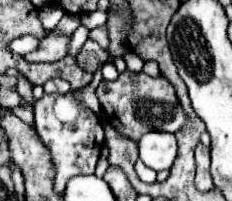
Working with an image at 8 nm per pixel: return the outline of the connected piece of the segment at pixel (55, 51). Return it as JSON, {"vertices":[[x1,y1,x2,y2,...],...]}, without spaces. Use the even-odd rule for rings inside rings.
{"vertices":[[48,31,46,39,42,39,36,53,28,53,26,59,32,63,60,61,62,57,68,55,68,45,70,45,70,35,60,35,58,31]]}

